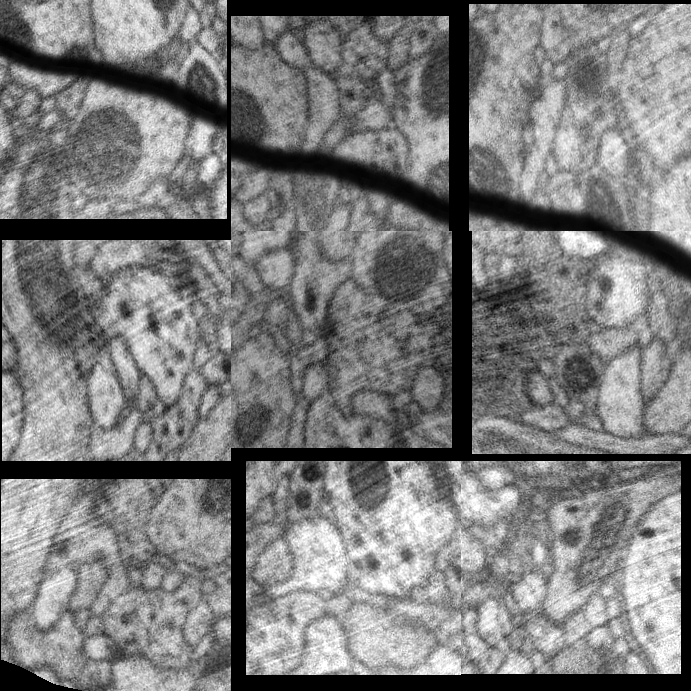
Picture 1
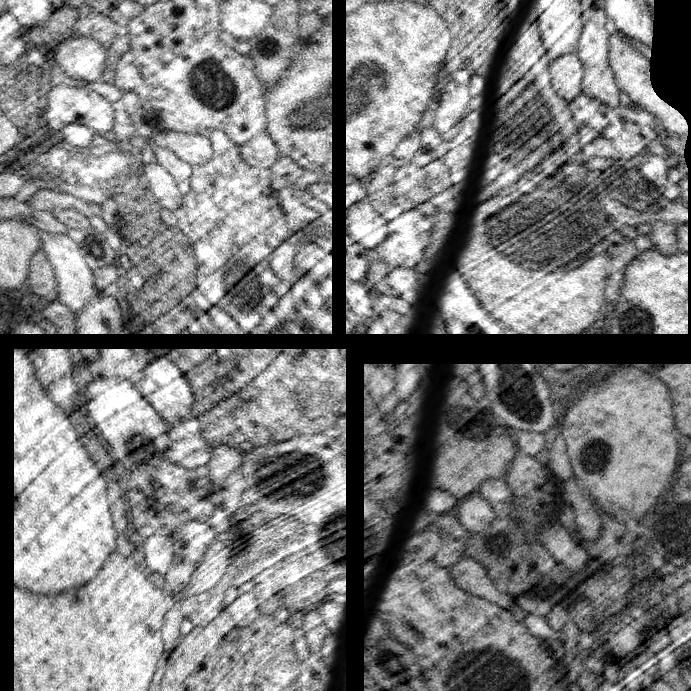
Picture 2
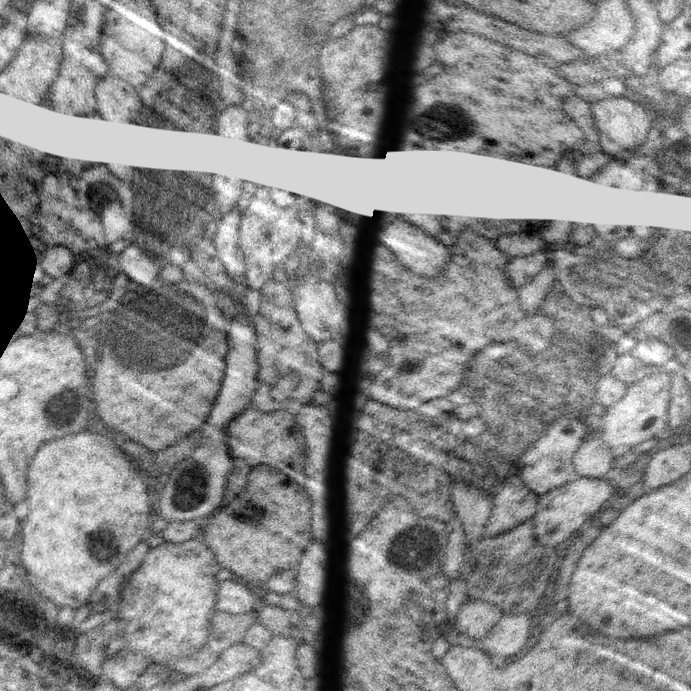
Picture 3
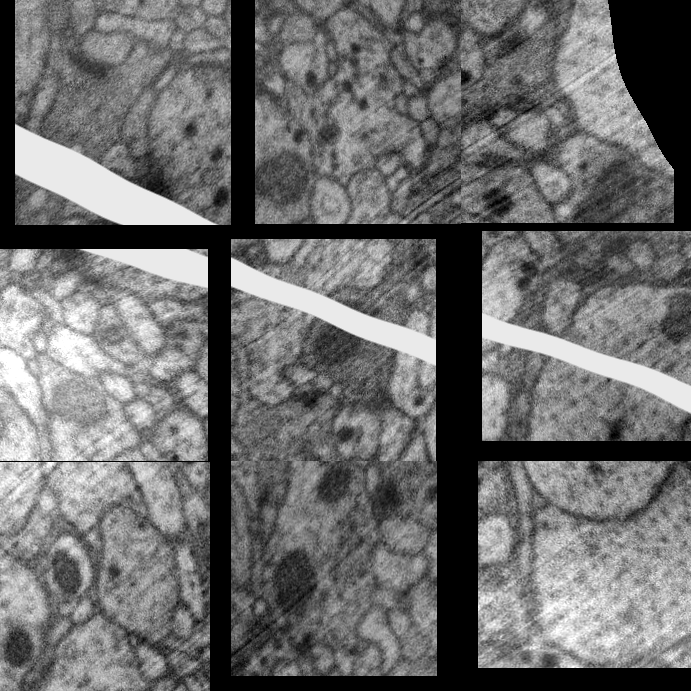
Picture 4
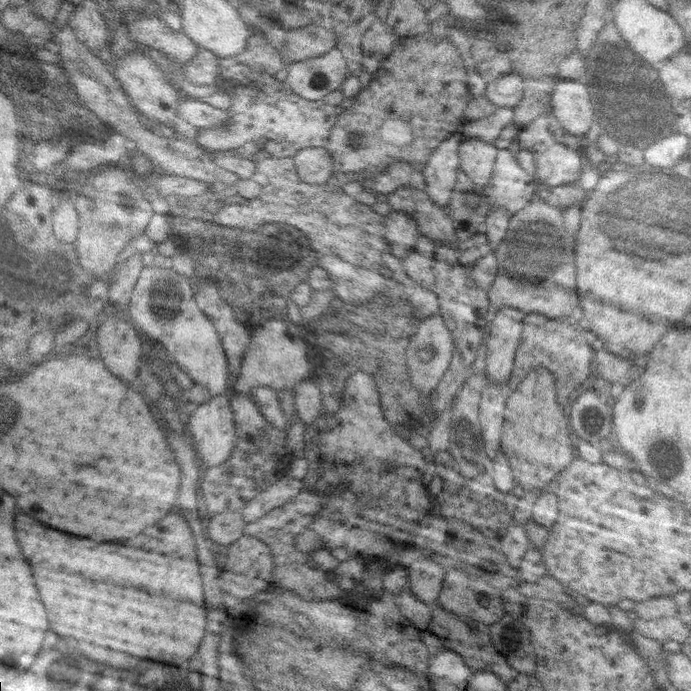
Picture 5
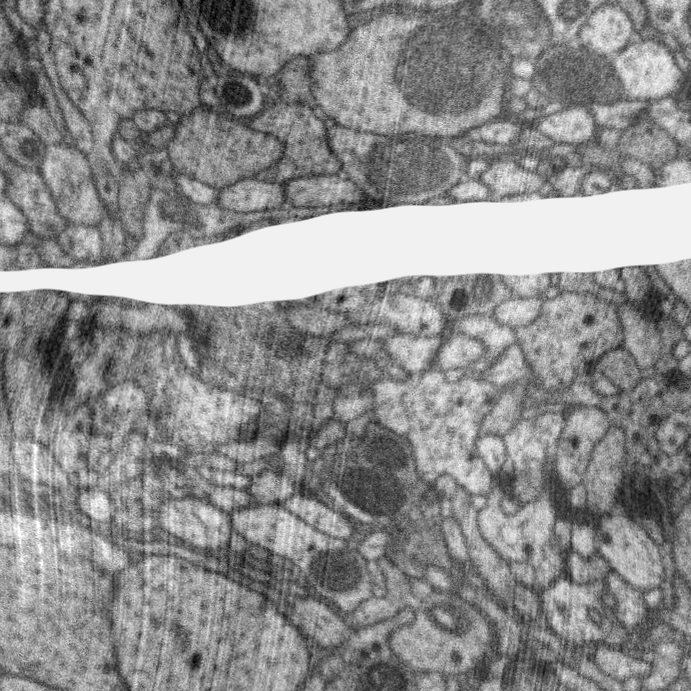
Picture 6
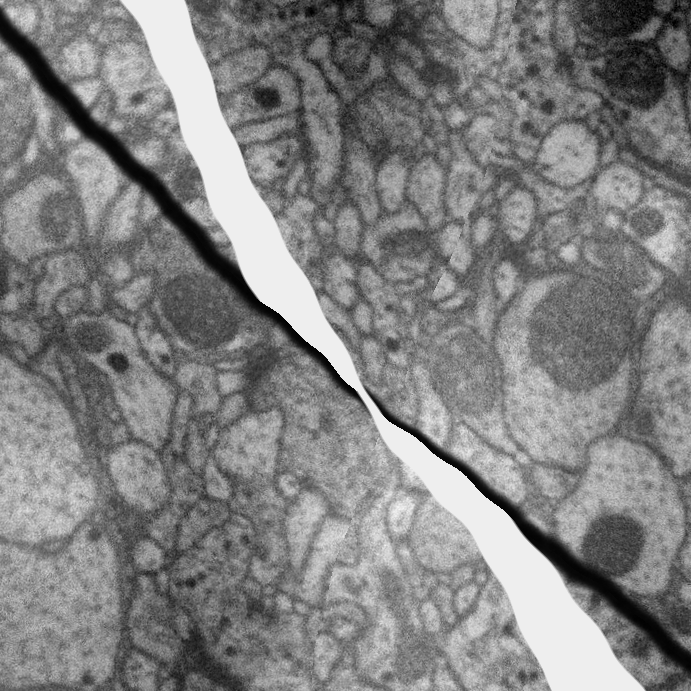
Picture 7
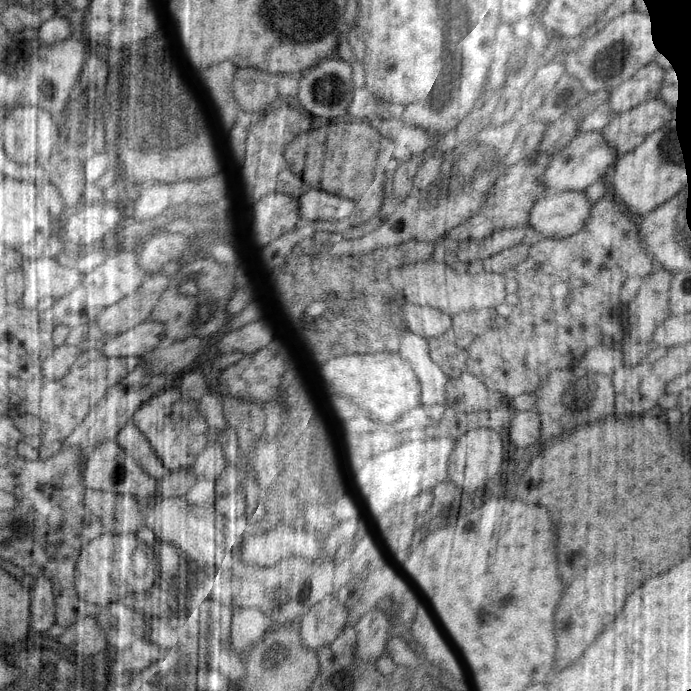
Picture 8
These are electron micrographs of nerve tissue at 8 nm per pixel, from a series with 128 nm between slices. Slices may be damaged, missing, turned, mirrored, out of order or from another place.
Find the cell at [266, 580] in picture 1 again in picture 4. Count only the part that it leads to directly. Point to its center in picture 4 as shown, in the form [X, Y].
[300, 27]

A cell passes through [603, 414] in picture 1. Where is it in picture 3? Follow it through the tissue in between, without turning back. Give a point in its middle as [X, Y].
[633, 422]

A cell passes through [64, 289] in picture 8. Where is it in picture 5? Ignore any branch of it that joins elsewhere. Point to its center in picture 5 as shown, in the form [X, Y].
[485, 130]

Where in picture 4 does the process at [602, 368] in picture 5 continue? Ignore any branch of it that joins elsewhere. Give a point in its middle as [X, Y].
[27, 547]

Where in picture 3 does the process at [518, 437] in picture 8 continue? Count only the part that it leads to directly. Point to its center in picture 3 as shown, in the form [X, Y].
[510, 635]

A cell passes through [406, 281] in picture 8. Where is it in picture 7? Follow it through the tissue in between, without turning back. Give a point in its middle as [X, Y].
[393, 651]

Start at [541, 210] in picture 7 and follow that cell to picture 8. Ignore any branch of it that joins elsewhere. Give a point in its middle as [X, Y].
[53, 199]

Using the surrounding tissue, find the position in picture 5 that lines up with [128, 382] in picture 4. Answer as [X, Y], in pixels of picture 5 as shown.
[480, 249]

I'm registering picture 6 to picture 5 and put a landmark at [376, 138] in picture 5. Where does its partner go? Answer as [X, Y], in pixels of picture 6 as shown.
[526, 375]

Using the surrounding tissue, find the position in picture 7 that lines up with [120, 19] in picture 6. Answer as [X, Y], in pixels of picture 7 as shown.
[602, 612]

